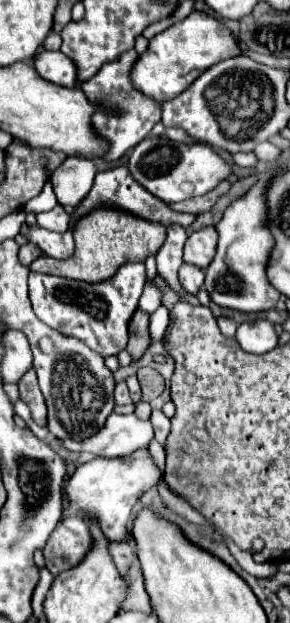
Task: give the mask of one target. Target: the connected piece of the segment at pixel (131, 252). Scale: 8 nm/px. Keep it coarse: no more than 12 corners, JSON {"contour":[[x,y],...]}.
{"contour":[[99,206],[75,220],[75,254],[29,270],[99,282],[143,262],[165,226]]}

